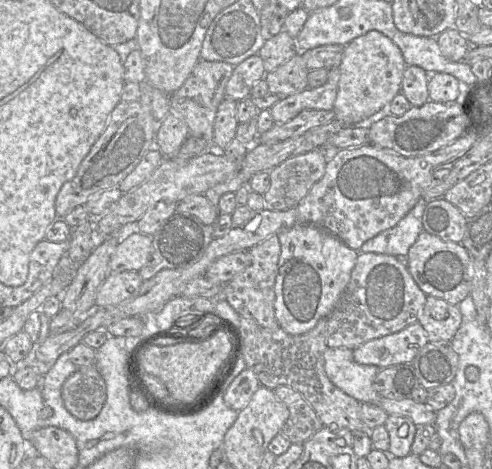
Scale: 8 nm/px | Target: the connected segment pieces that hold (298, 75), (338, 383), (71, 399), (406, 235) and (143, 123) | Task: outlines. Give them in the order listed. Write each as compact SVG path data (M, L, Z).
M301 53L296 54L275 70L266 73L269 92L279 97L287 97L304 91L308 88L308 72Z
M328 347L324 358L326 375L336 387L361 403L379 405L384 397L374 390L373 382L381 368L357 363L353 350L346 347Z
M78 343L69 352L77 370L63 383L62 400L67 411L79 420L90 420L106 400L106 385L96 368L95 350Z
M420 198L395 226L366 241L359 252L392 255L405 261L409 249L424 230L422 216L426 205L427 202Z
M120 101L111 112L108 123L81 162L77 173L65 182L57 194L55 209L58 218L65 217L78 205L85 205L90 196L118 187L136 168L144 155L155 147L159 123L149 108L140 101Z

